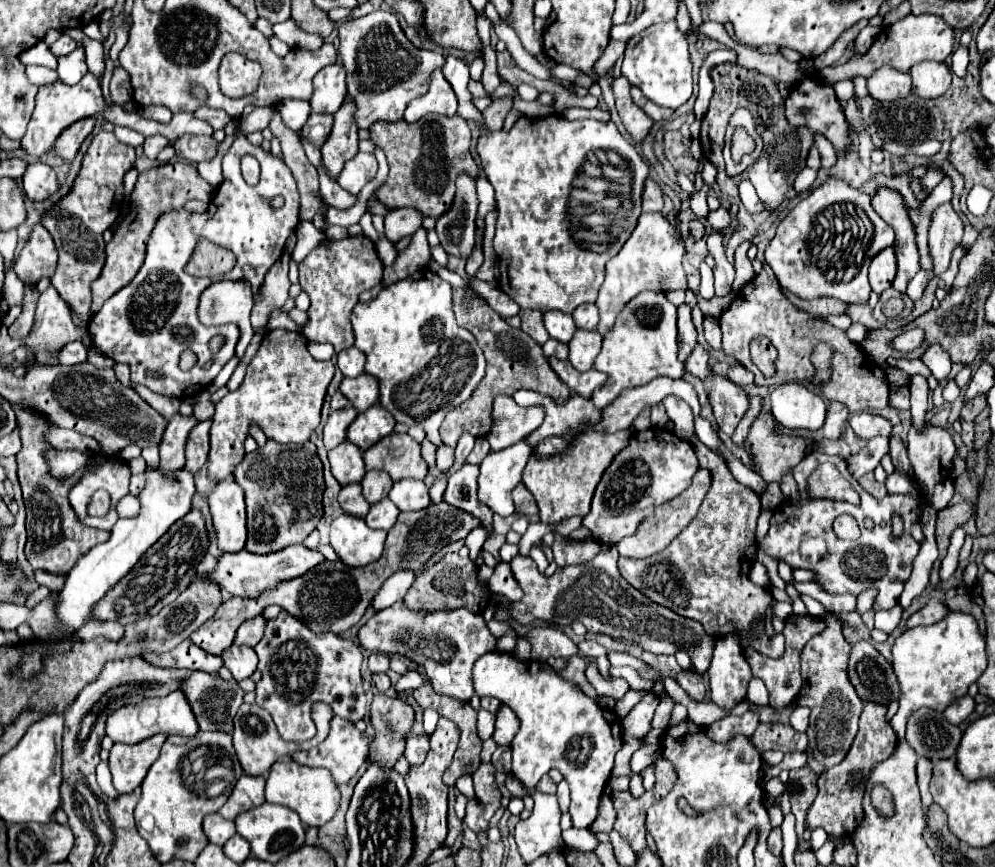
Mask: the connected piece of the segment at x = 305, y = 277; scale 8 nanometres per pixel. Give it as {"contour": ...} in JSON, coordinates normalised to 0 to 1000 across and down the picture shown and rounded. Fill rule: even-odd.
{"contour":[[[357,272],[337,279],[323,279],[303,304],[301,304],[301,328],[309,334],[313,344],[311,374],[305,378],[305,385],[317,394],[335,397],[337,406],[355,399],[353,381],[353,358],[359,351],[363,337],[379,330],[383,325],[383,300],[379,295],[375,277],[369,272]]]}

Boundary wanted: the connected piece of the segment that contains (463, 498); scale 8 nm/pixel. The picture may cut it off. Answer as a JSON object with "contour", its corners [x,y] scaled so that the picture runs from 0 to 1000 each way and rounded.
{"contour":[[[467,535],[461,544],[457,544],[451,551],[447,565],[447,579],[467,588],[469,593],[475,593],[489,611],[489,621],[491,621],[495,614],[495,591],[479,577],[479,547],[481,547],[481,537],[475,535]]]}

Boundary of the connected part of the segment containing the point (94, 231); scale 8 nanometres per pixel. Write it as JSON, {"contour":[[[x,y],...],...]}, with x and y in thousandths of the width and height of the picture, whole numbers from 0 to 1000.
{"contour":[[[114,152],[95,155],[89,175],[83,182],[83,191],[73,219],[41,249],[41,258],[49,265],[59,288],[59,304],[51,318],[51,328],[71,353],[71,358],[75,358],[85,371],[91,367],[91,328],[99,321],[106,304],[104,268],[120,249],[124,231],[124,203],[134,194],[134,189],[136,171],[122,166]]]}

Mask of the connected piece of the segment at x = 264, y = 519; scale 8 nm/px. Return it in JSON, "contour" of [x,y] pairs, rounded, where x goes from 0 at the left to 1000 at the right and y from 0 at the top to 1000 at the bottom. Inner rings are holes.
{"contour":[[[268,507],[266,514],[258,517],[252,524],[246,524],[242,535],[236,537],[234,544],[236,556],[246,567],[248,579],[248,627],[246,634],[254,639],[272,639],[284,634],[292,627],[303,627],[317,609],[321,597],[325,595],[325,535],[319,526],[319,517],[315,510],[307,510],[303,517],[294,517],[294,512],[280,512],[276,507]]]}

